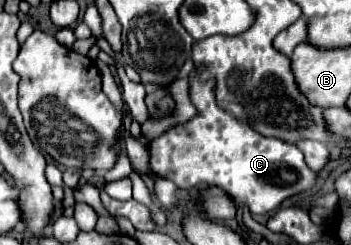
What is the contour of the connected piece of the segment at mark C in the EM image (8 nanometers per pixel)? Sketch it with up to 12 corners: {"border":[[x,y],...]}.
{"border":[[194,84],[196,118],[152,140],[182,188],[226,190],[250,214],[316,184],[298,148],[258,132]]}

